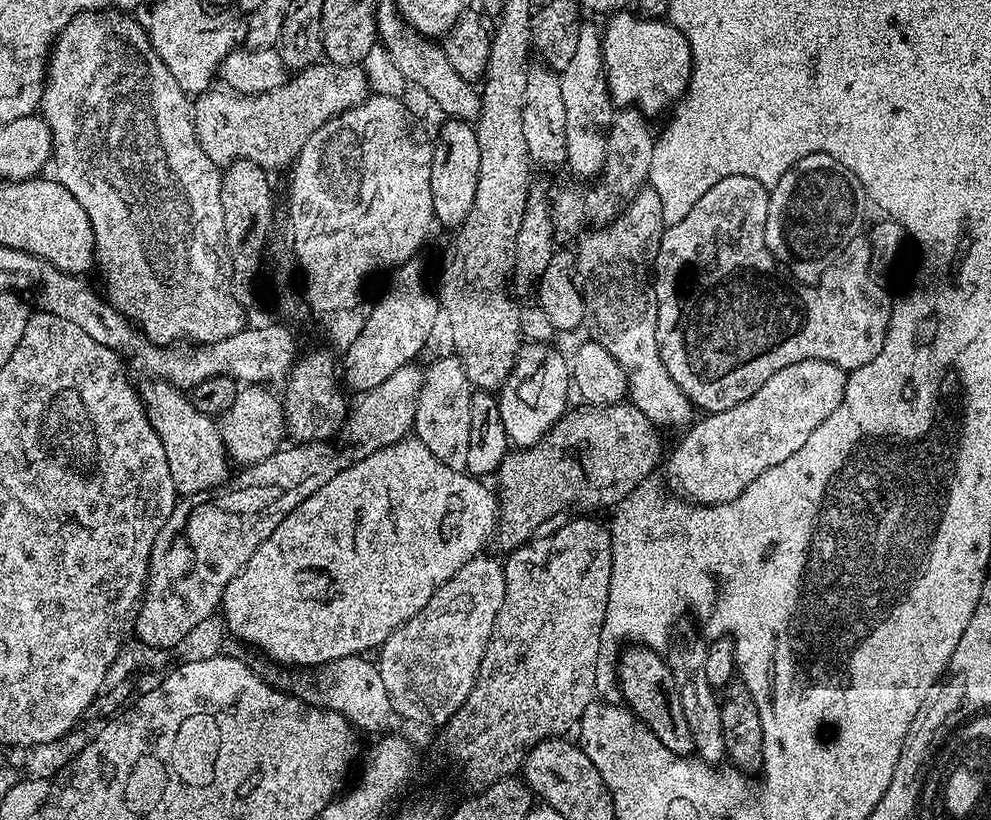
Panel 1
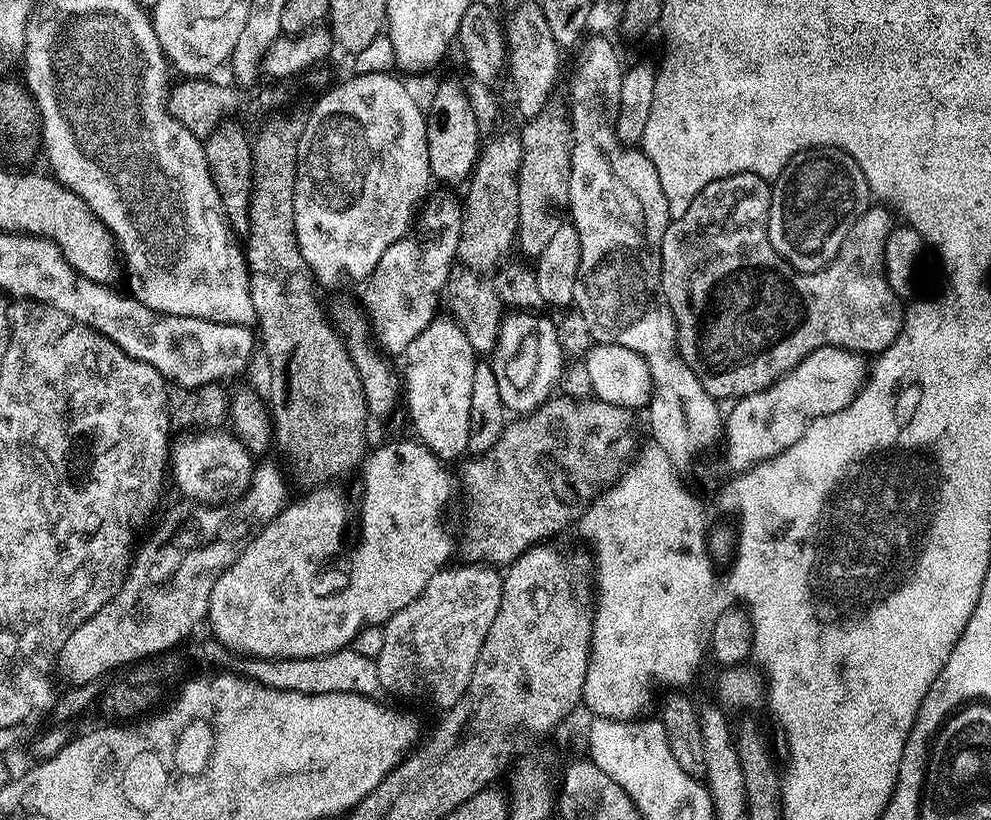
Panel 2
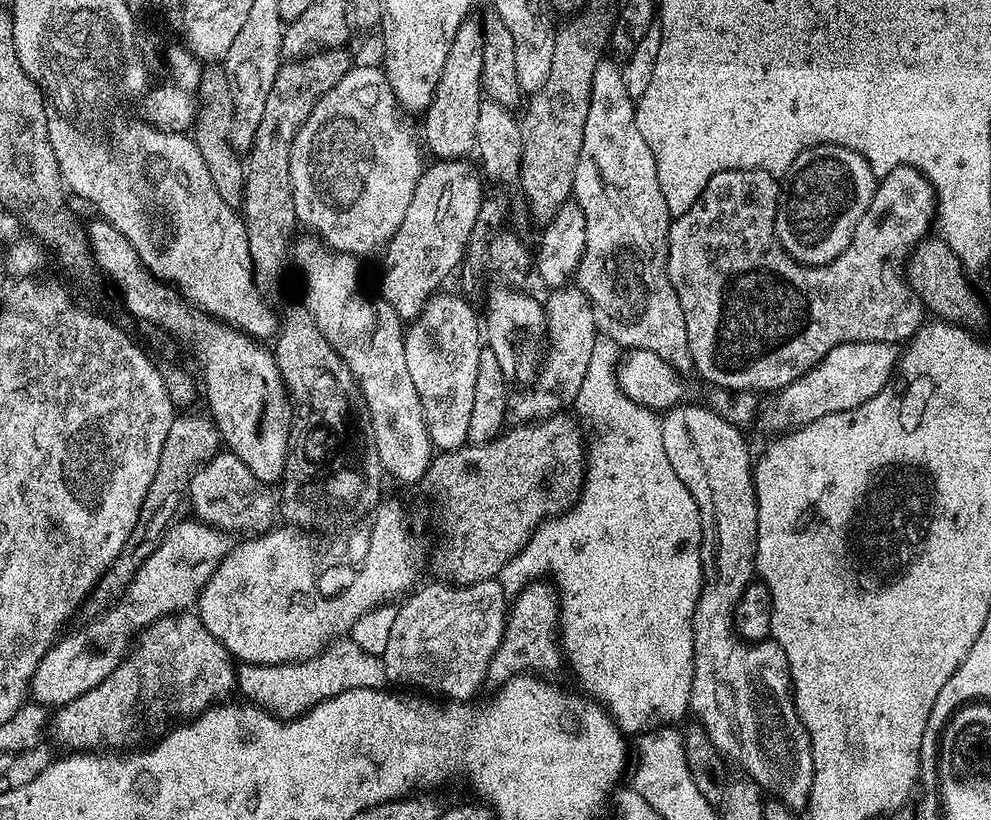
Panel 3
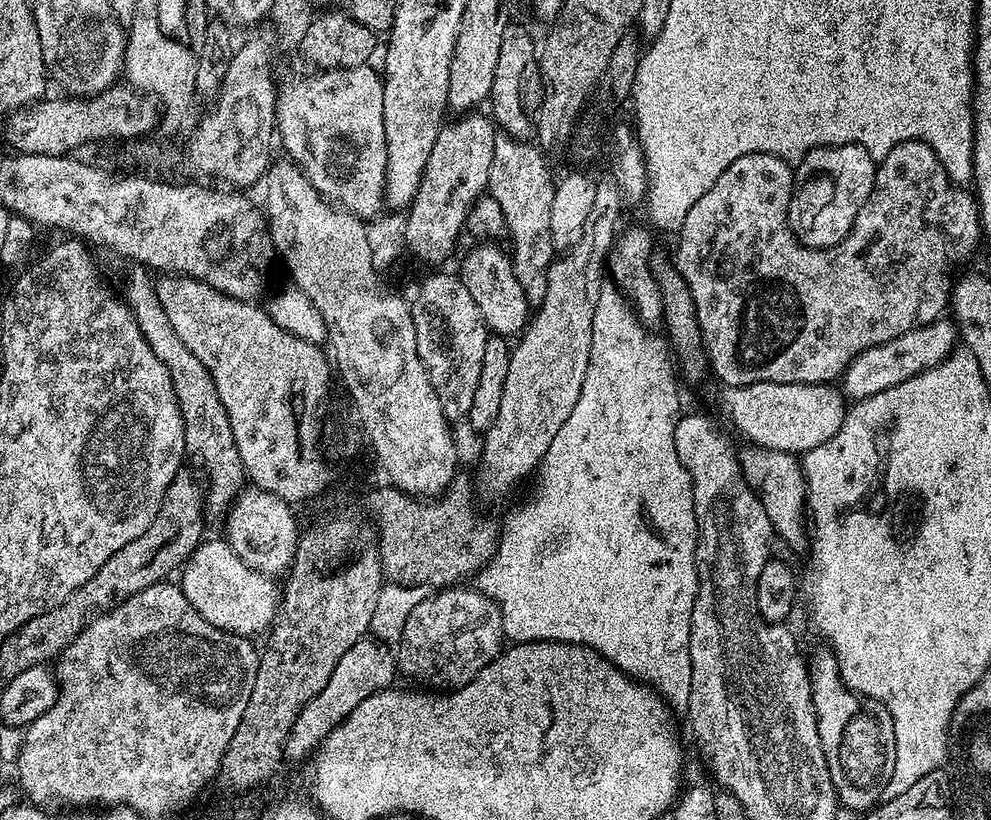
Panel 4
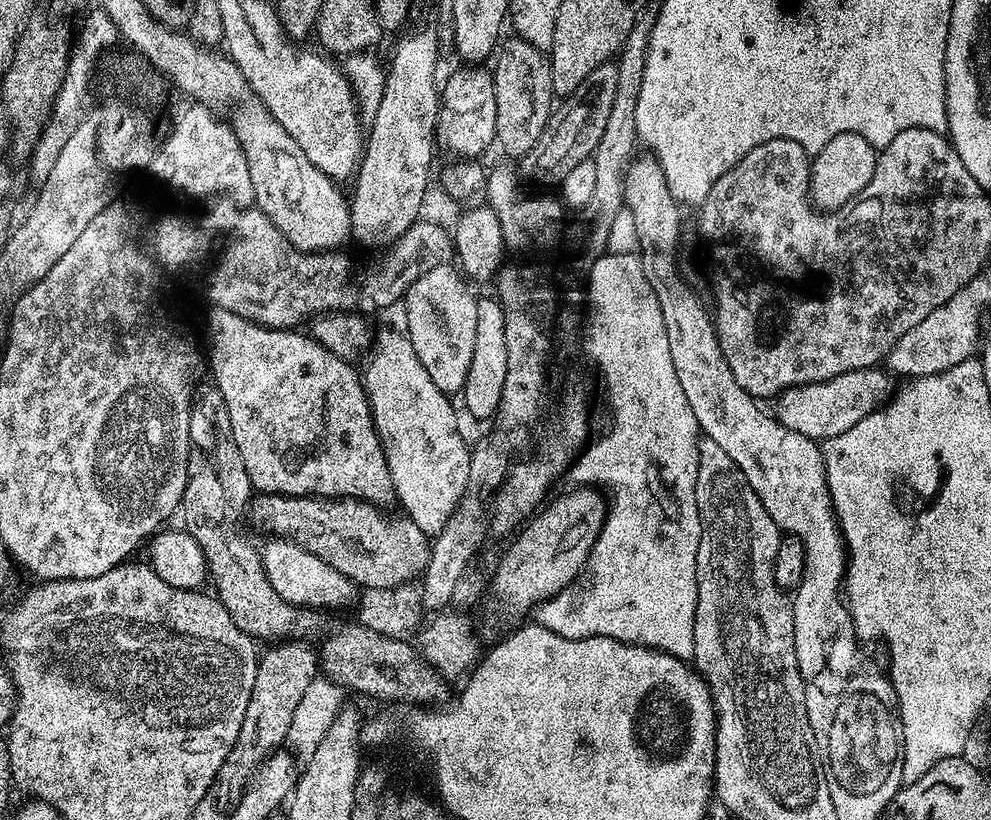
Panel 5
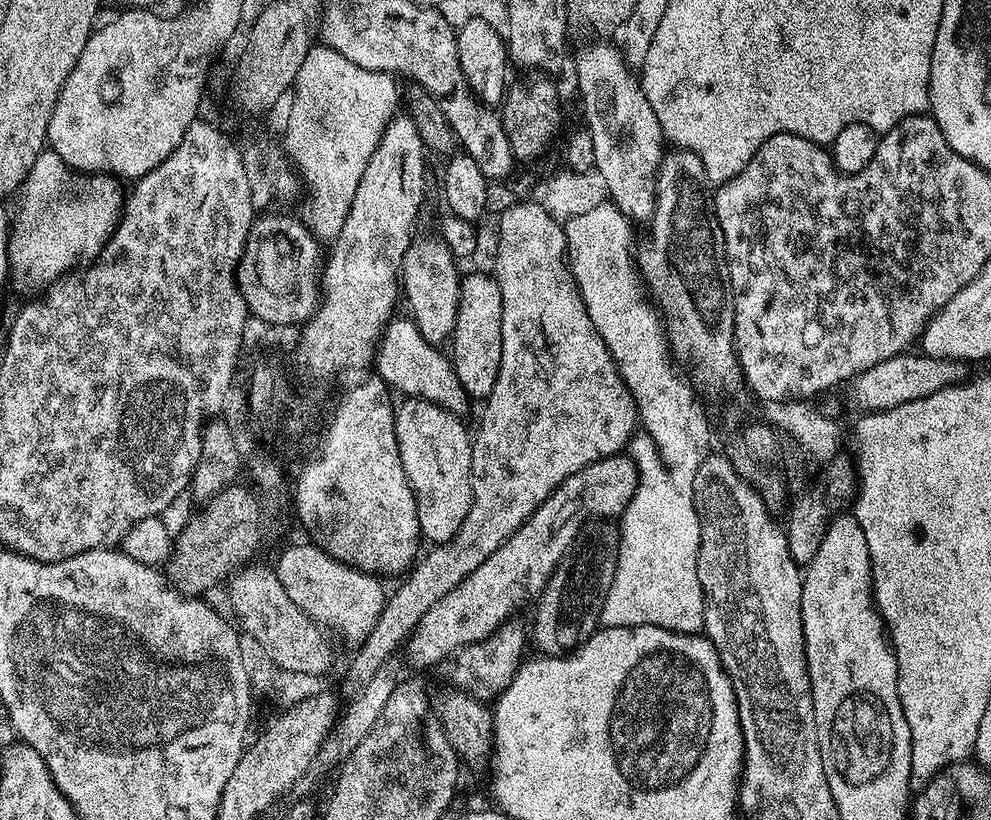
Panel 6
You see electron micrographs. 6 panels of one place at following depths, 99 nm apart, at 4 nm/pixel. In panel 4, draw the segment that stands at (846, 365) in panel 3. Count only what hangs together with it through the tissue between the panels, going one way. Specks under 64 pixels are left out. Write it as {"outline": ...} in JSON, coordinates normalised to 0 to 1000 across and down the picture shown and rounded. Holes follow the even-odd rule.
{"outline":[[[957,388],[943,390],[922,402],[914,402],[914,407],[906,407],[906,412],[898,412],[898,417],[890,417],[886,422],[876,424],[866,432],[866,437],[859,439],[850,457],[851,482],[860,490],[873,488],[882,480],[890,480],[890,476],[898,476],[918,461],[931,459],[934,451],[951,443],[966,420],[965,396]]]}

